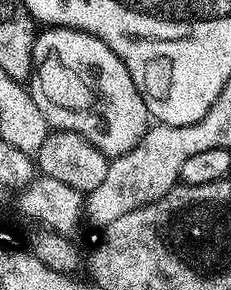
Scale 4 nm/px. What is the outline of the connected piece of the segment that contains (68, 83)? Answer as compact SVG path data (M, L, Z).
M45 27L34 42L32 67L32 97L53 129L82 134L109 158L129 152L148 131L146 102L106 42L73 28Z

